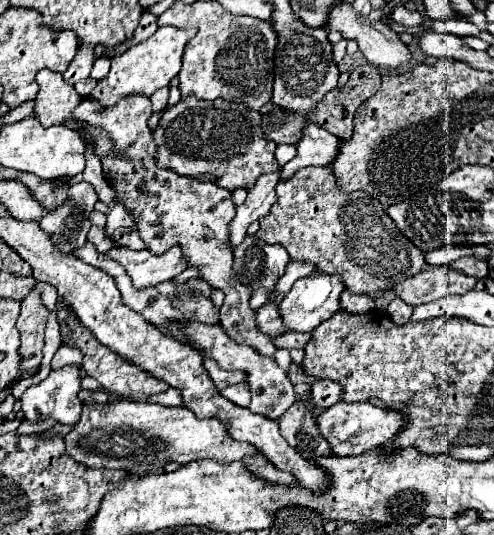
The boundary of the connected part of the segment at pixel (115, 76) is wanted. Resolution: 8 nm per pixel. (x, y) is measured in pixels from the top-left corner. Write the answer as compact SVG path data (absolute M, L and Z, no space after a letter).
M168 25L158 27L158 31L150 39L146 39L138 45L132 45L122 55L114 55L110 59L112 61L110 73L98 81L98 85L94 87L90 97L98 99L102 107L114 105L124 95L144 93L150 97L156 89L166 87L170 83L170 79L174 75L178 75L178 71L182 67L184 47L186 47L188 39L192 39L192 35L196 35L196 29L178 29L178 27L168 27Z

